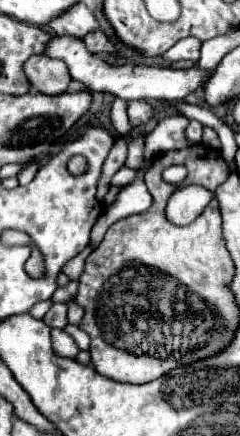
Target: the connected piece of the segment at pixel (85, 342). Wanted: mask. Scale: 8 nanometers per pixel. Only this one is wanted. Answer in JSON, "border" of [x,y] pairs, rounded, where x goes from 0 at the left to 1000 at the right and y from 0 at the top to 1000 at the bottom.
{"border":[[[283,743],[267,757],[317,780],[317,789],[333,794],[333,803],[367,803],[367,794],[375,794],[375,771],[367,771],[350,757],[333,757],[333,752],[308,748],[308,743]]]}

